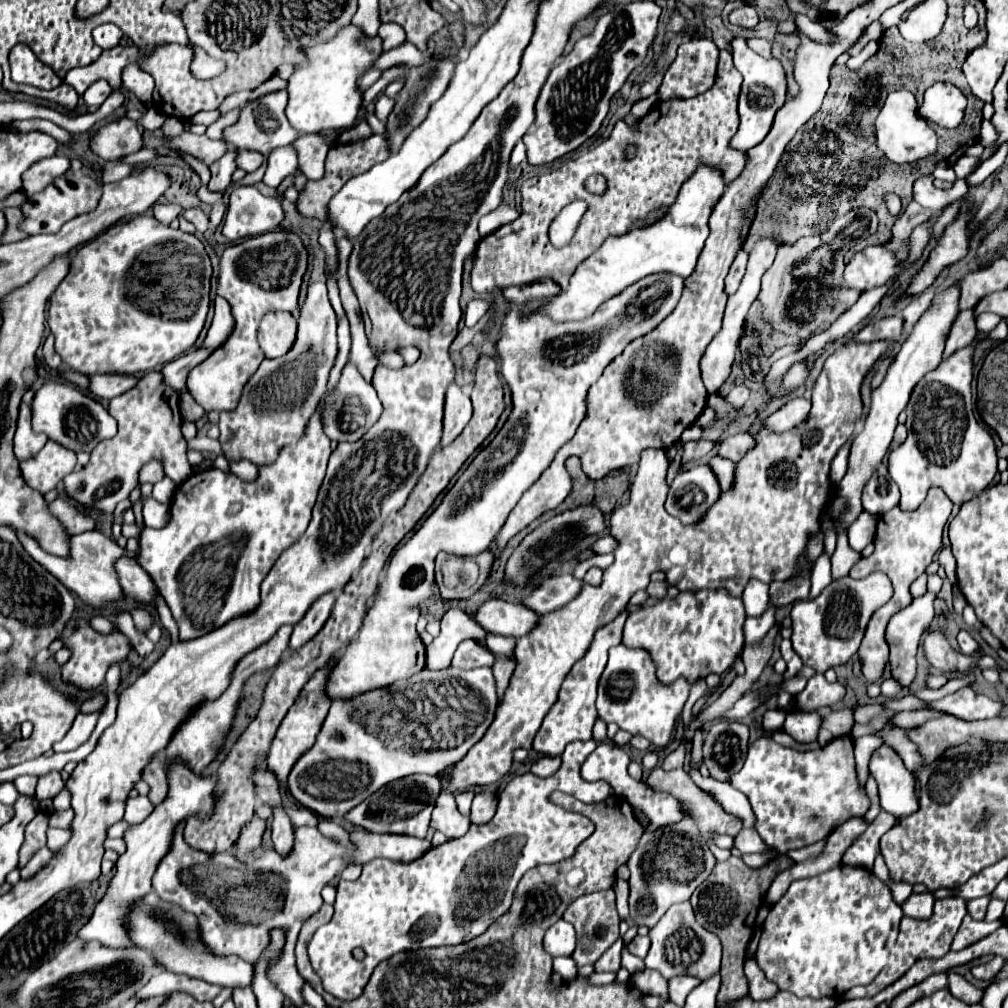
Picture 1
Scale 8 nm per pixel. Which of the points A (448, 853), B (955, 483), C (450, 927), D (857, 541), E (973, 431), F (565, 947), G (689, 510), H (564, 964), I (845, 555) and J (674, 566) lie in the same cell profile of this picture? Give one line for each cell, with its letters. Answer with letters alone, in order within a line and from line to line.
A C
B E
D
F
G
H
I
J

